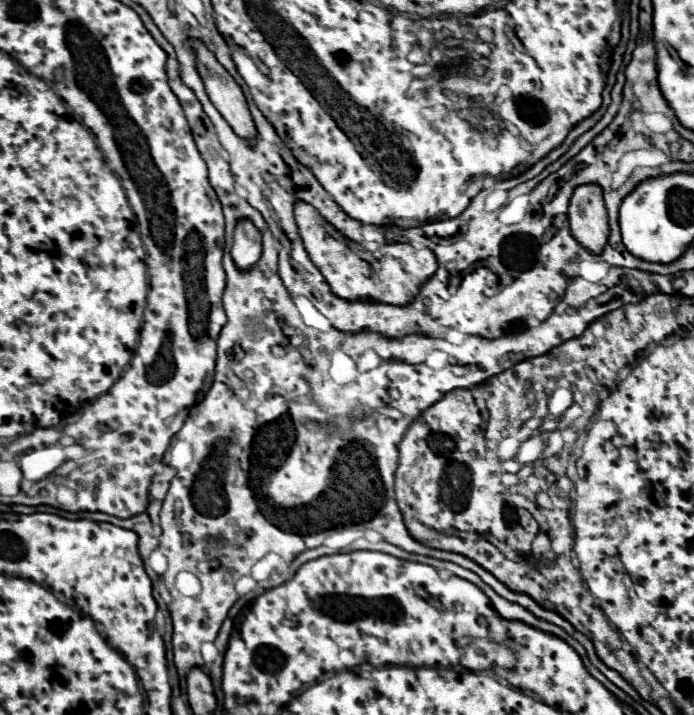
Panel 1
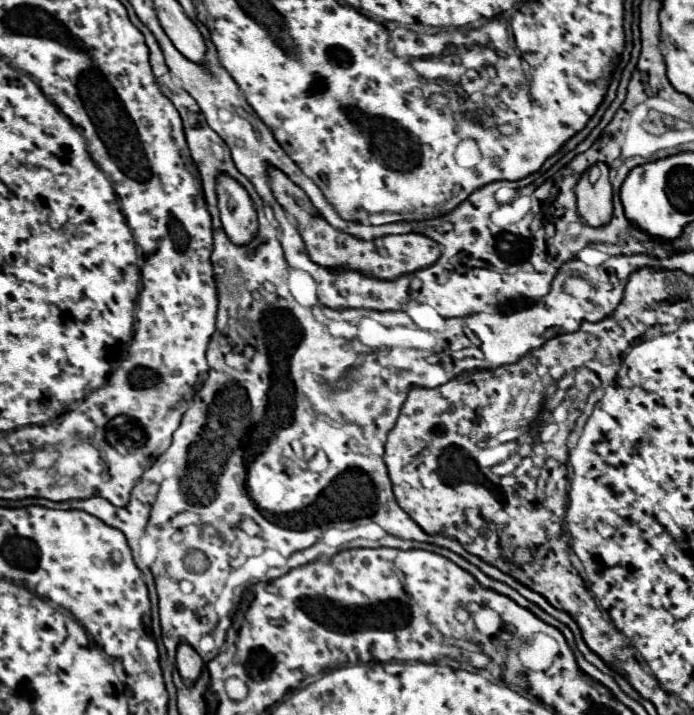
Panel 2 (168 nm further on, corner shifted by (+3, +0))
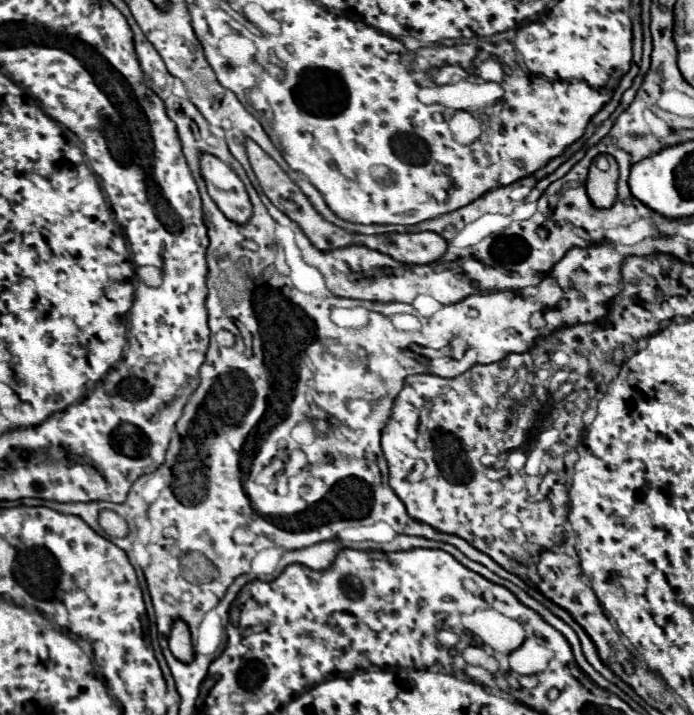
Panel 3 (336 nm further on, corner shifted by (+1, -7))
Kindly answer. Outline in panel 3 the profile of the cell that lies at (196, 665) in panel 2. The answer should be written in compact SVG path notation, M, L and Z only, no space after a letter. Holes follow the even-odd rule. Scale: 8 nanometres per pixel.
M176 622L172 626L172 634L168 638L170 642L170 650L172 654L182 660L184 664L188 664L190 660L194 660L194 646L192 646L192 640L190 640L190 632L188 632L188 626L184 622Z

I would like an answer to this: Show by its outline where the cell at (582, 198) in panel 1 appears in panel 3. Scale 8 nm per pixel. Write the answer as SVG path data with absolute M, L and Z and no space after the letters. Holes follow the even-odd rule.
M608 156L610 168L606 172L598 170L592 162L588 180L586 180L586 192L590 196L590 202L594 208L612 208L616 200L616 182L618 182L618 164L612 156Z

